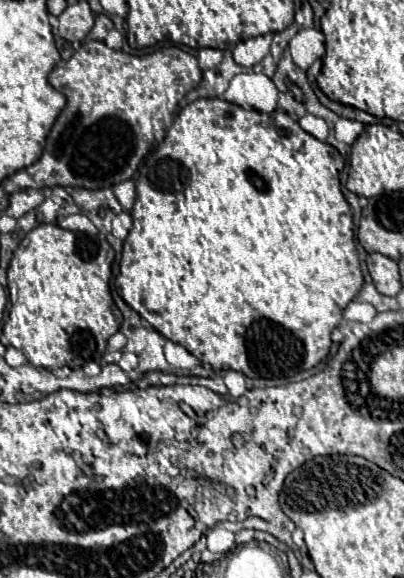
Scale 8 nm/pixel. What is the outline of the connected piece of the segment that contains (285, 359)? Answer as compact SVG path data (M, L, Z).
M196 99L192 101L190 105L186 105L178 117L174 119L172 127L168 129L162 145L146 159L146 163L142 163L140 171L138 171L138 179L136 179L136 203L134 203L134 209L132 209L132 219L134 219L134 227L130 229L128 237L124 239L124 251L122 251L122 261L120 261L120 277L116 277L116 287L118 287L118 293L120 297L140 315L144 317L156 331L160 331L166 339L174 341L174 343L180 343L182 347L186 347L194 357L198 357L202 363L208 363L212 369L222 369L222 367L228 367L228 369L234 369L238 373L244 373L246 377L250 379L256 379L256 377L270 377L270 379L278 379L278 377L292 377L296 373L300 373L302 369L312 369L316 367L330 351L330 345L332 345L332 339L330 339L330 333L338 327L340 319L342 319L342 313L346 309L346 305L358 295L360 287L364 285L364 277L362 277L362 271L360 271L360 261L358 261L358 253L356 251L354 241L354 223L352 217L352 209L346 201L346 197L342 195L340 184L340 173L344 169L344 157L338 153L336 147L332 147L330 143L322 143L318 141L316 137L312 137L310 133L306 133L296 119L288 117L286 113L278 113L278 115L268 115L268 113L260 113L260 111L248 111L248 109L242 109L240 105L234 105L234 103L228 103L228 101L222 101L222 99Z

